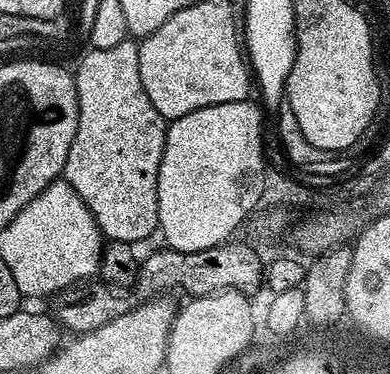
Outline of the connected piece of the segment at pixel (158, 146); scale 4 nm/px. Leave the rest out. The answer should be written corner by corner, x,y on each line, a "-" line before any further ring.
128,38
117,42
117,46
109,46
109,50
91,48
84,54
79,69
74,69
73,75
79,117
73,146
69,146
69,158
65,158
62,179
77,190
81,202
85,202
87,209
93,213
99,231
108,241
120,240
132,246
138,245
138,240
156,235
159,227
157,182
168,126
157,106
149,102
145,86
141,86
139,44

